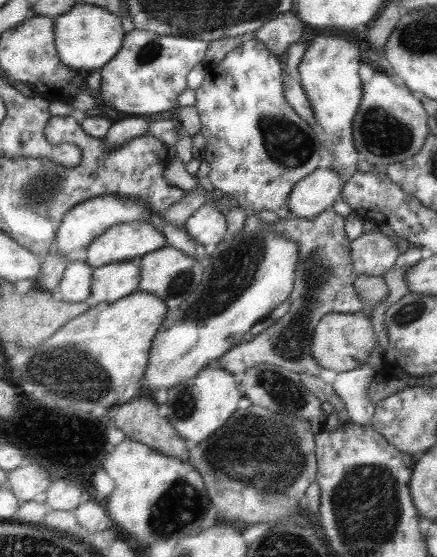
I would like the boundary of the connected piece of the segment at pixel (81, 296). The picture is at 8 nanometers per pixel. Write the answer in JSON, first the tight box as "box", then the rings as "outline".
{"box":[57,261,94,303],"outline":[[[73,261],[67,264],[57,287],[57,297],[66,303],[90,301],[91,280],[94,268],[86,261]]]}

